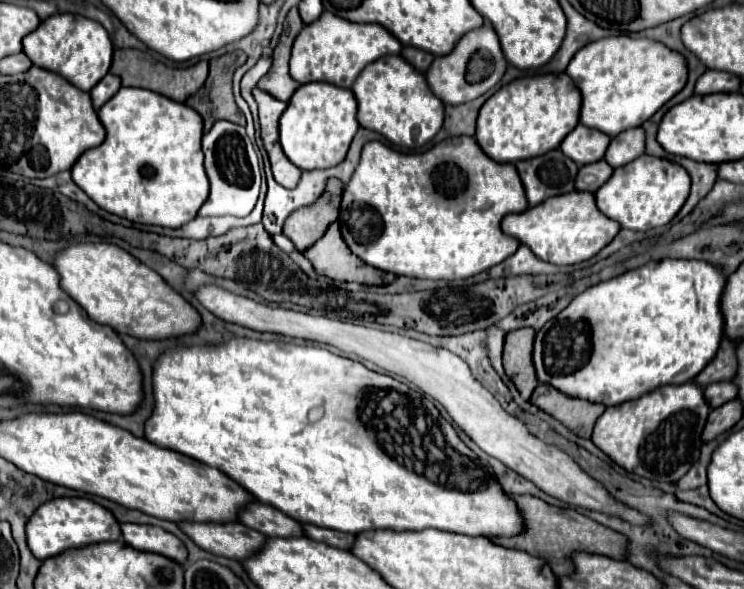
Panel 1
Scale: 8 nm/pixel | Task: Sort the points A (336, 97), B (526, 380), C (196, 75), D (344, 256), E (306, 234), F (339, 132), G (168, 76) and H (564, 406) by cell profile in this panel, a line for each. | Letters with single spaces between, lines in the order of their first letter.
A F
B
C G
D
E
H

